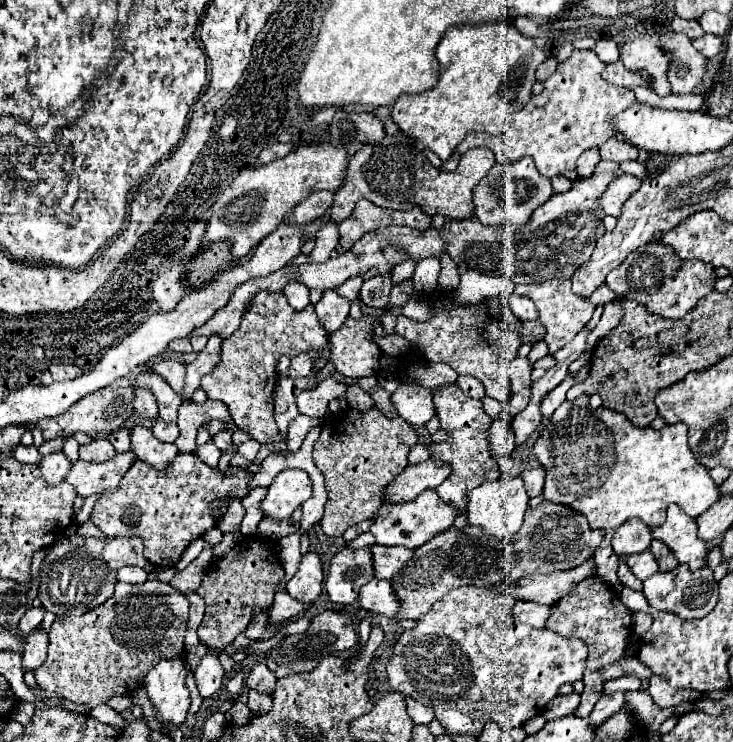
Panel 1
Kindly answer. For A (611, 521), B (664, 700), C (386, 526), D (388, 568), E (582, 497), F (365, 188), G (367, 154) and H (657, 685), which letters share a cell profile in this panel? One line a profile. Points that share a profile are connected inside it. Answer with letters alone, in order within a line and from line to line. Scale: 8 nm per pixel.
A E
B H
C
D
F G

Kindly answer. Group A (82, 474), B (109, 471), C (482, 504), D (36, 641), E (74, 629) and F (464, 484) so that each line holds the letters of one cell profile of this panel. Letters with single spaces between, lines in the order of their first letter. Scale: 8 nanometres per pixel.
A B
C
D
E
F

